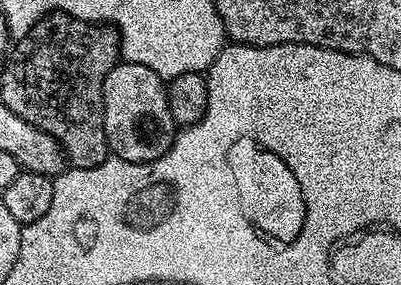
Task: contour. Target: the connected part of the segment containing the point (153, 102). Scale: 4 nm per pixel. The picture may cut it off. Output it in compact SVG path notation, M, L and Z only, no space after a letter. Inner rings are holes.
M119 61L102 86L102 120L106 140L117 158L129 163L156 161L174 144L176 124L168 109L167 84L148 65Z

